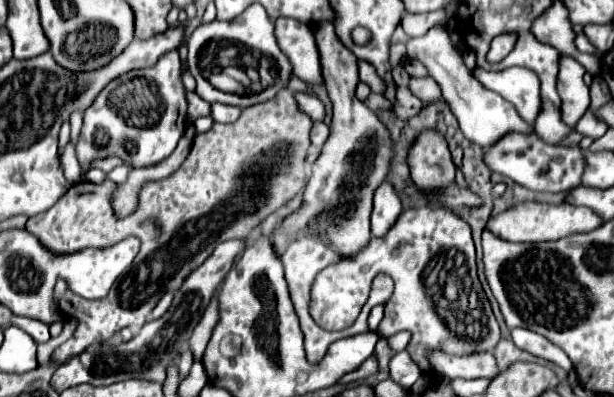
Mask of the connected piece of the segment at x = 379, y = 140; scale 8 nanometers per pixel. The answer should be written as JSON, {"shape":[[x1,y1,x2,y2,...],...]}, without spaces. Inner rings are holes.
{"shape":[[322,21,314,25,314,29,316,29,314,33,316,45,320,49,326,89,332,101,330,135,322,145,320,155,314,163,314,173,304,191,304,203,296,213,288,215,282,221,282,225,278,225,270,235,272,249,280,259,284,257,282,265,284,265,296,315,300,317,300,329,306,341,306,357,310,363,318,363,326,355,332,341,368,331,366,319,370,309,374,305,386,303,394,289,392,281,376,281,376,285,372,285,372,293,366,305,360,311,360,317,348,329,342,329,342,331,324,331,314,323,314,319,308,313,310,285,316,273,322,271,326,265,340,261,342,255,350,255,352,251,364,249,366,243,370,241,372,195,374,195,374,189,384,181,392,159,392,141,390,141,388,129,362,101,354,97,354,89,360,81,358,59,350,49,342,45,332,23]]}

